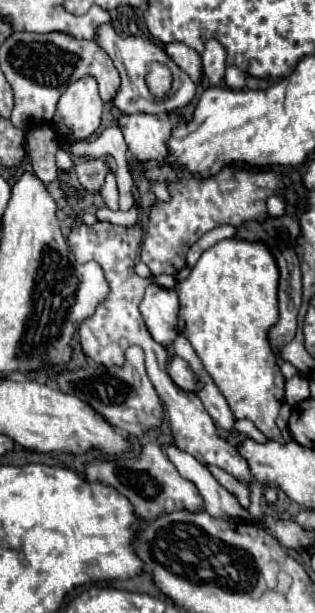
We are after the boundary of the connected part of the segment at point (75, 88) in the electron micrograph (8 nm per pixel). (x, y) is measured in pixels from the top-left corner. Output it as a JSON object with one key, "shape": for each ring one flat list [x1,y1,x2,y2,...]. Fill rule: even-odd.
{"shape":[[82,77,62,93,52,123,60,139,86,141,98,131,102,113,104,103,98,95,96,79]]}

